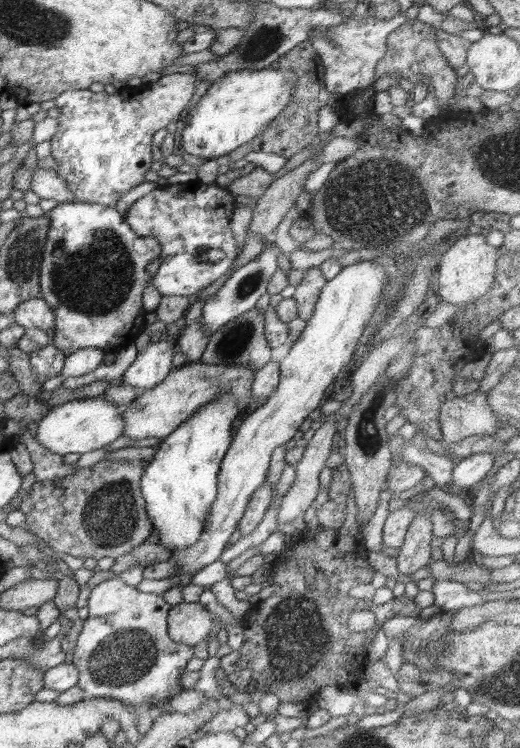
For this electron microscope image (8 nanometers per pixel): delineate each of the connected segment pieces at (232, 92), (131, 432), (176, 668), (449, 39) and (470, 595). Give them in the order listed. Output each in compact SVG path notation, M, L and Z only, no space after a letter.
M264 68L228 72L208 87L198 103L188 112L188 120L182 128L184 150L202 159L217 160L239 146L254 141L288 105L297 76L292 70Z
M192 363L179 369L172 369L159 385L151 389L143 389L138 392L136 399L129 402L122 411L124 418L124 434L130 439L157 438L166 439L180 423L208 405L210 401L222 395L224 391L230 391L236 397L236 407L245 410L252 402L252 379L256 368L244 366L244 364L204 364Z
M114 576L91 590L87 607L88 615L72 652L73 664L79 675L78 686L86 696L119 701L138 710L142 704L154 706L183 690L179 675L186 671L188 661L193 658L193 648L170 639L167 616L171 606L162 595L140 592Z
M437 25L434 26L434 31L436 31L438 47L440 47L444 57L448 59L448 64L457 72L459 77L466 76L470 72L468 65L466 65L466 58L471 42L460 35L444 32Z
M434 580L432 586L434 605L443 610L460 610L482 604L484 598L478 592L468 590L467 585L452 580Z

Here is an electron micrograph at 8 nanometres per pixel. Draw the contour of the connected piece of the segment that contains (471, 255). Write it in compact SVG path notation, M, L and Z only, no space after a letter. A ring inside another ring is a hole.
M481 234L460 237L447 252L444 252L437 265L435 274L437 297L458 307L475 303L492 287L498 258L498 249L489 246Z

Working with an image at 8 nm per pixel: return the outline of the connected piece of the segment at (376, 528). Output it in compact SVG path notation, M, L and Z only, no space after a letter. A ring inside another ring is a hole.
M386 481L380 491L378 506L374 515L366 526L361 528L361 536L364 537L364 546L368 551L381 552L383 542L383 526L389 515L389 501L394 497L394 494L386 488Z

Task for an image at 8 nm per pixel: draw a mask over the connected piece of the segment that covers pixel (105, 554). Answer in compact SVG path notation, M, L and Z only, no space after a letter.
M106 459L54 481L35 481L20 502L28 530L58 552L76 558L118 558L142 544L154 525L141 494L141 476L149 462Z

